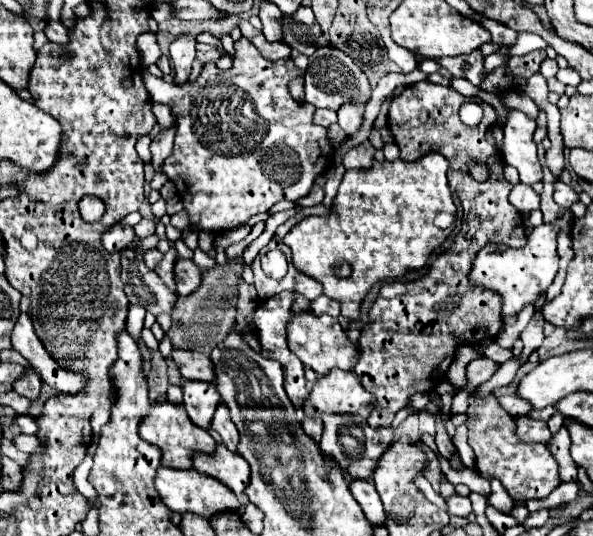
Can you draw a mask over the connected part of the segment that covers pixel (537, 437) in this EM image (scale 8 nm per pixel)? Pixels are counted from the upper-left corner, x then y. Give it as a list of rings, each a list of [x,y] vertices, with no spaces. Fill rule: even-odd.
[[[519,416],[517,420],[517,438],[521,442],[539,442],[547,444],[551,440],[551,432],[547,428],[547,422],[541,420],[529,420]]]

